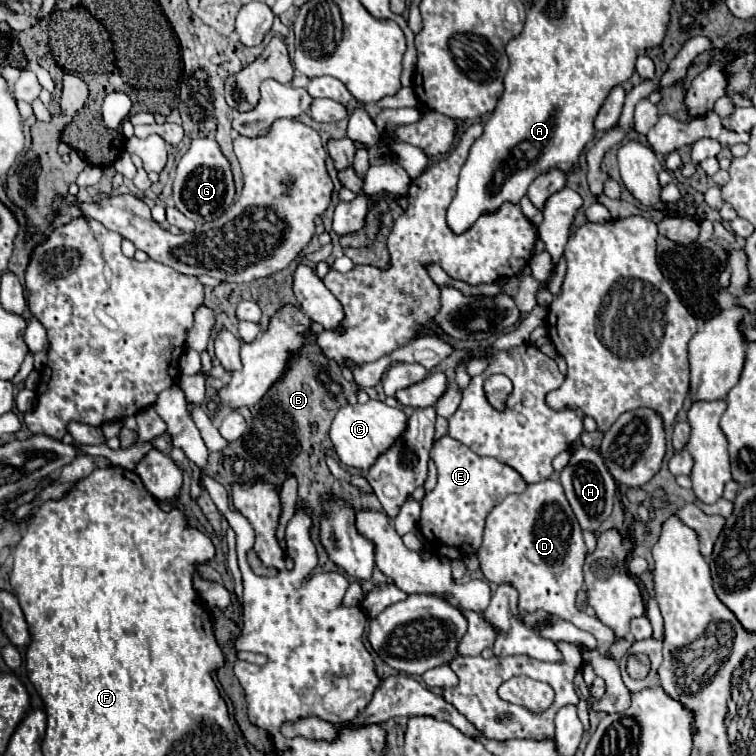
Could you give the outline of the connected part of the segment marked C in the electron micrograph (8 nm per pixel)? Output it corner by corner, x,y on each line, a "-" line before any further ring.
369,399
363,405
357,403
357,405
347,405
339,409
339,413
333,419
329,437
343,465
367,471
381,453
391,449
391,445
395,443
395,437
399,437
403,429
407,429
407,415
399,407
387,407
383,401

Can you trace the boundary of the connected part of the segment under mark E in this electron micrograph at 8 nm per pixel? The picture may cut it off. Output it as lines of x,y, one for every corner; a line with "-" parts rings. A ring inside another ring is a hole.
453,437
437,441
431,449
431,459
437,465
437,485
421,499
419,531
423,541
433,555
447,557
451,561
467,555
467,543
469,553
477,553
489,511
509,493
523,493
527,483
509,465
503,465
493,457
479,457

